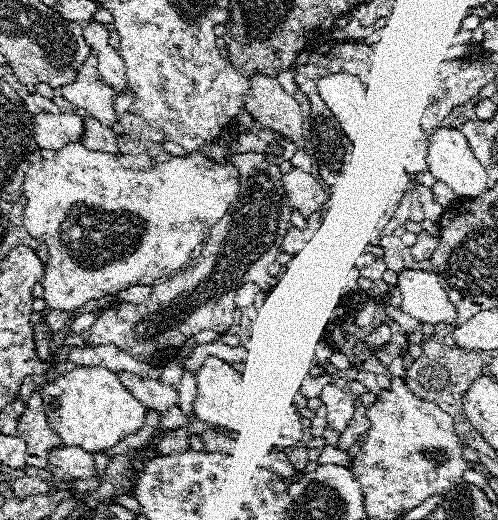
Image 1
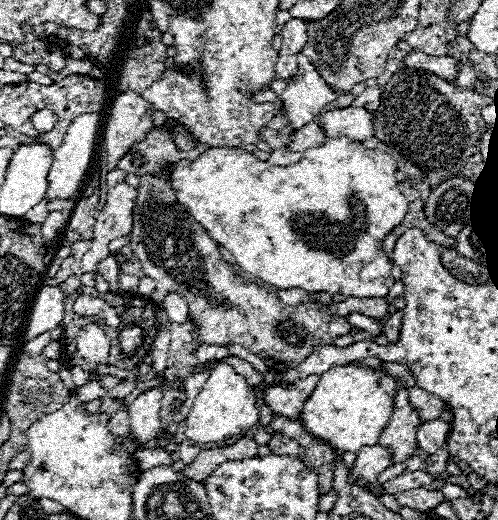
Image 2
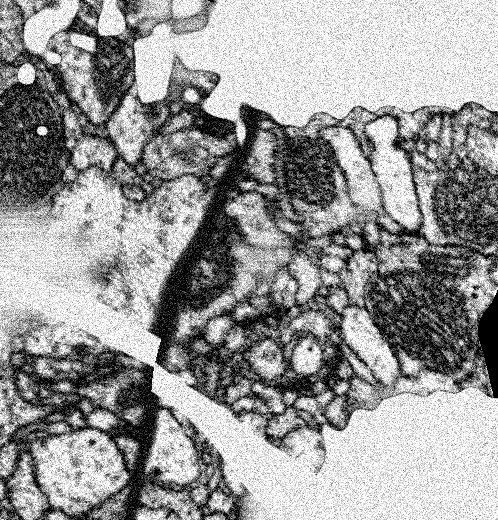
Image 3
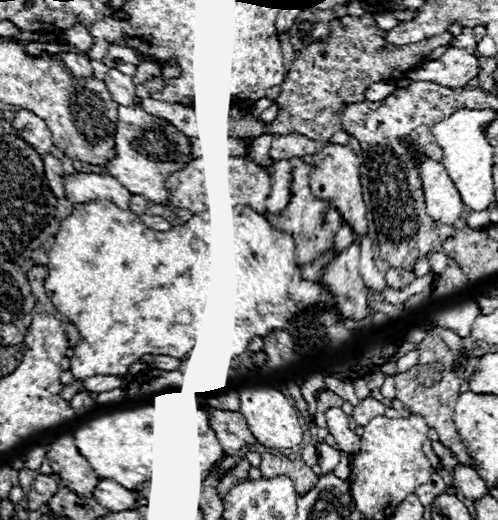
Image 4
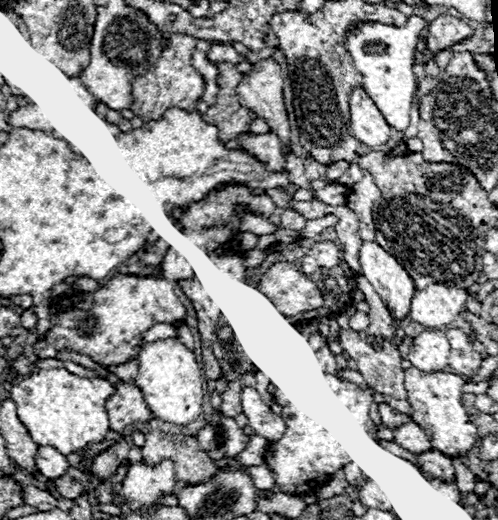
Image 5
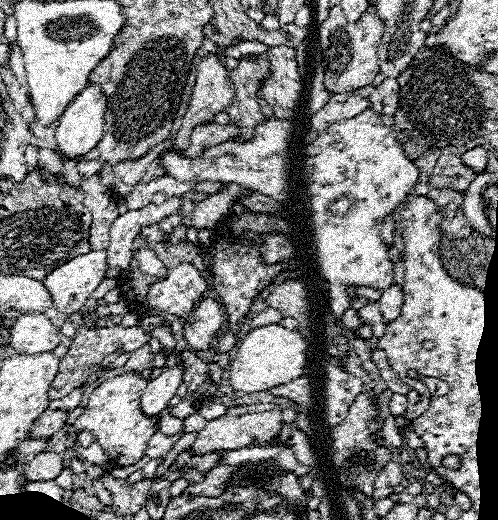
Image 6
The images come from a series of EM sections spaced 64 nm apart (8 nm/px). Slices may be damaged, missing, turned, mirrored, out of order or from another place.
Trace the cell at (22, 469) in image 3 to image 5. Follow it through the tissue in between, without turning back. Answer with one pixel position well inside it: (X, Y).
(21, 448)

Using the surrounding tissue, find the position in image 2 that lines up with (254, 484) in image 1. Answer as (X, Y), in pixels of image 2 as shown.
(233, 479)

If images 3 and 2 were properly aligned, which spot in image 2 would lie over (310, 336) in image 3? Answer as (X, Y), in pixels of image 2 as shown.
(89, 320)

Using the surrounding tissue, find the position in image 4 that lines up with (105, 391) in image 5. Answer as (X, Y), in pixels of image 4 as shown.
(216, 424)

